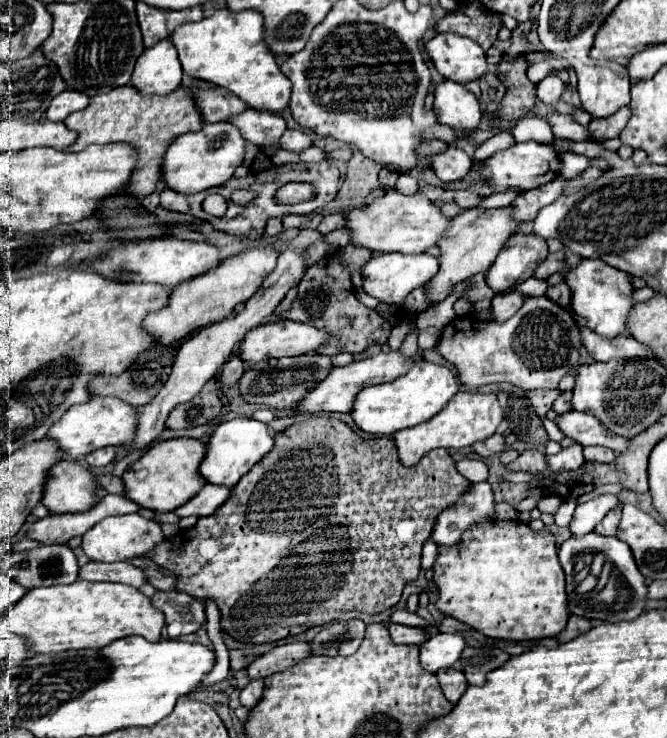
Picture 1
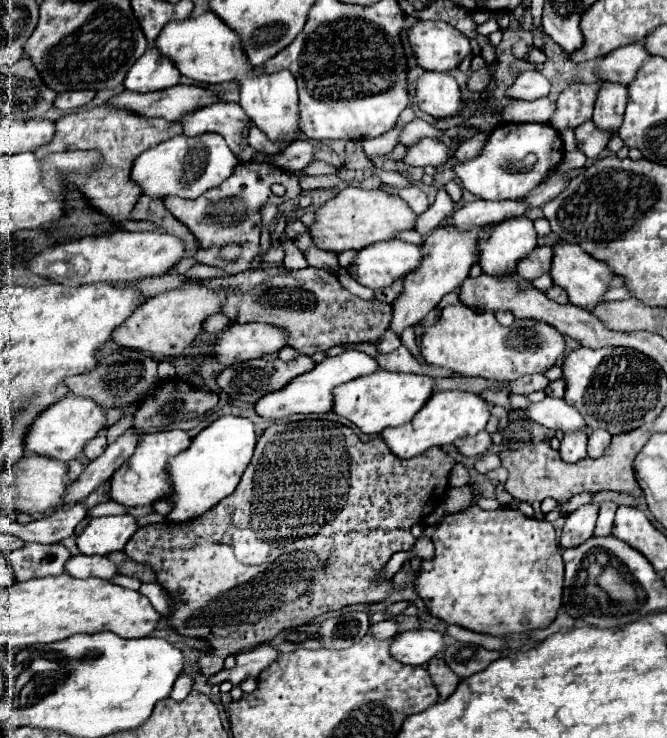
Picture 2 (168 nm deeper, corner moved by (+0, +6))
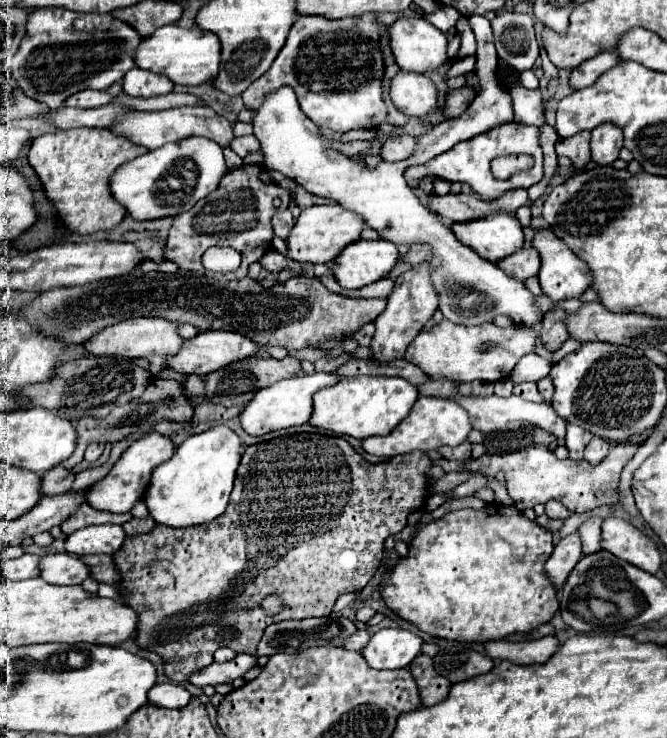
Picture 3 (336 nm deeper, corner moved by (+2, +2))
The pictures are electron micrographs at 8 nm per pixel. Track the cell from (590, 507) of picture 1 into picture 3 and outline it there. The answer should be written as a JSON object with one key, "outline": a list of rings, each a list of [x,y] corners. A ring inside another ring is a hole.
{"outline":[[[570,534],[570,536],[566,536],[564,540],[560,540],[554,546],[552,556],[544,564],[544,572],[546,572],[548,580],[554,582],[556,590],[562,588],[562,584],[566,582],[566,576],[572,572],[574,564],[580,558],[582,558],[582,550],[580,550],[580,538],[578,538],[578,534]]]}

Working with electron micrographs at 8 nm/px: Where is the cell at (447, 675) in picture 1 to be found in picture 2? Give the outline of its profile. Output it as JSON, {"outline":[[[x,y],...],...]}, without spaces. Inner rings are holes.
{"outline":[[[434,658],[432,662],[428,662],[428,672],[438,688],[438,694],[440,694],[440,700],[452,696],[460,684],[460,678],[448,668],[448,664],[444,664],[442,658]]]}

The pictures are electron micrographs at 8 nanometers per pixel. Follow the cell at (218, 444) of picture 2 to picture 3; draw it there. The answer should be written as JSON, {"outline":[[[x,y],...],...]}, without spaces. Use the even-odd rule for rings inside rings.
{"outline":[[[224,424],[186,438],[176,448],[176,454],[168,462],[162,462],[150,476],[150,488],[146,488],[144,496],[150,516],[158,524],[186,528],[210,522],[224,514],[242,450],[240,438]]]}

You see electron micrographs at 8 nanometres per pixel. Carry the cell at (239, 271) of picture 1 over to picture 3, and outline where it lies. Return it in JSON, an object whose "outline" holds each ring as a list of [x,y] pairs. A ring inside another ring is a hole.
{"outline":[[[128,318],[114,326],[106,326],[102,332],[88,338],[82,346],[88,354],[94,356],[122,356],[122,358],[146,358],[150,362],[150,372],[158,374],[164,366],[168,354],[174,354],[182,346],[182,338],[178,336],[178,324],[168,322],[164,318]]]}

